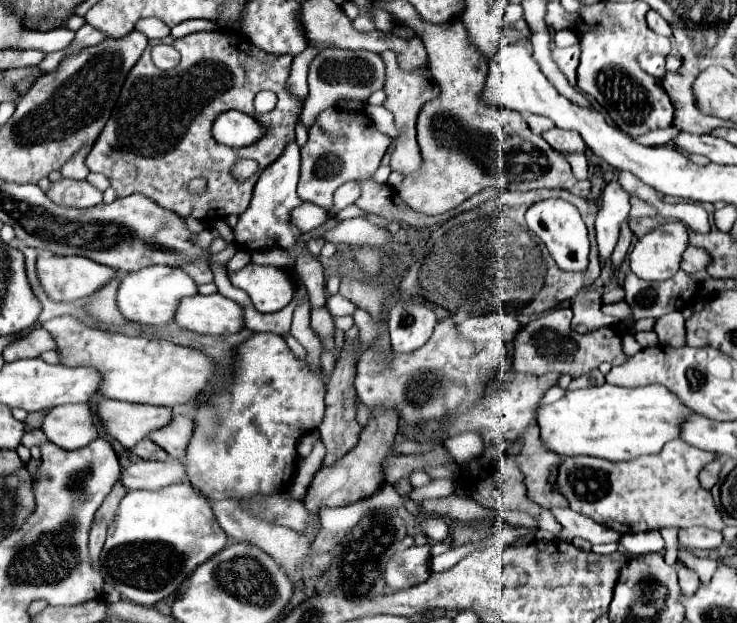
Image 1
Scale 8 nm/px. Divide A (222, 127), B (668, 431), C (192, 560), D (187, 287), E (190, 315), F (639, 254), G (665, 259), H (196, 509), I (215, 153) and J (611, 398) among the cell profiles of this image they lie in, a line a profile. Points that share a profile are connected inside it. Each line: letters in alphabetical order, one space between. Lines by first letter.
A
B J
C H
D
E
F G
I

